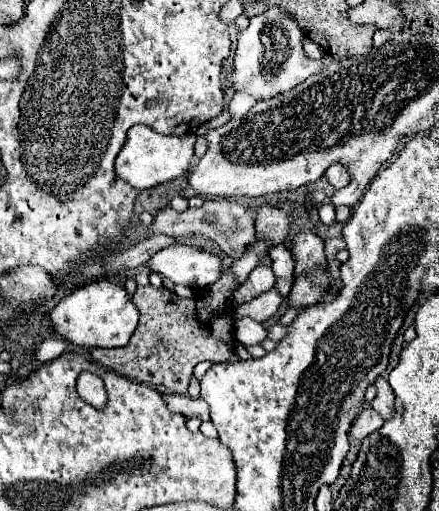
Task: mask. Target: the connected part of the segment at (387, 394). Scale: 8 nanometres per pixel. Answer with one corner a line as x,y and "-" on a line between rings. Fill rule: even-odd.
380,375
376,381
374,381
376,389
378,389
378,395
374,397
372,401
372,407
384,417
384,419
390,419
392,413
394,413
394,391
388,383
388,379
384,375

